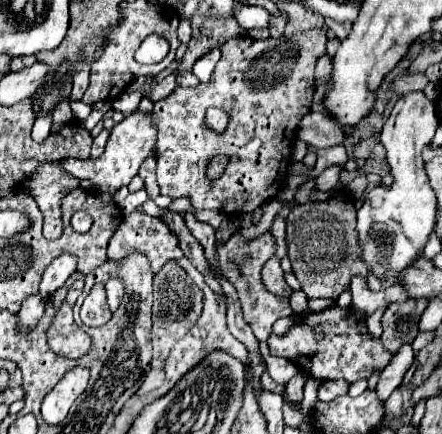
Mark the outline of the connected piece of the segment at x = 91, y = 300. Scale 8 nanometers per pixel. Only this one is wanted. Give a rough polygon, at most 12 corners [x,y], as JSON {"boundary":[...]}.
{"boundary":[[95,284],[81,306],[85,326],[111,318],[103,284]]}

